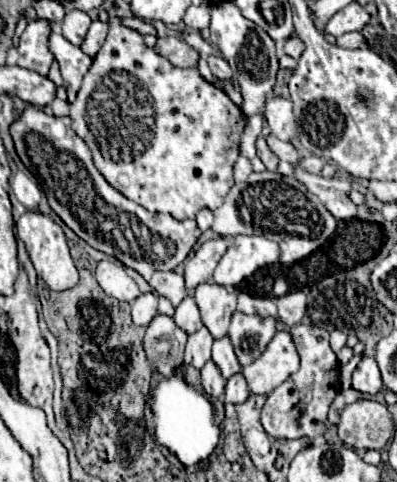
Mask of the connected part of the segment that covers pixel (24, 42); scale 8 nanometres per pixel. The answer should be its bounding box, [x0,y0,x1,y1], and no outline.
[17,20,54,76]

